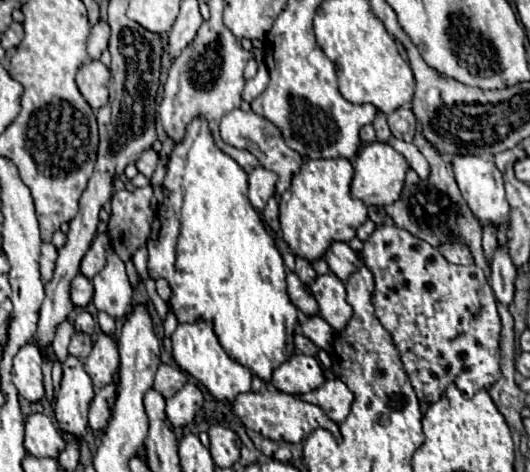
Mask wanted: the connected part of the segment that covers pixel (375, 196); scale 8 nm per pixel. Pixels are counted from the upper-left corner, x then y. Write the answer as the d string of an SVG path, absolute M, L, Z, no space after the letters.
M371 142L365 144L355 160L355 176L351 182L351 194L365 204L375 204L375 206L387 206L399 200L403 184L405 184L405 174L409 170L407 160L403 154L399 154L393 146L381 144L381 142Z

